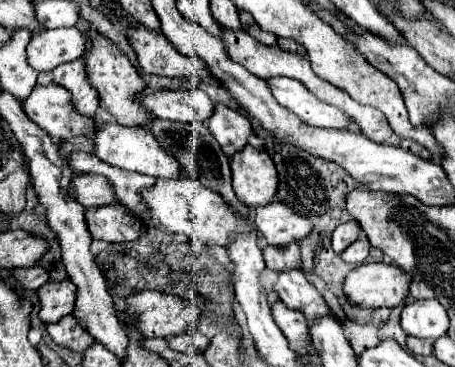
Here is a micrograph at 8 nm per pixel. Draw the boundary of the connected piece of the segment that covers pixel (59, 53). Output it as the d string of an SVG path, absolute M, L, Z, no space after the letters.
M75 26L43 30L33 34L27 46L27 60L37 72L51 72L59 64L77 60L83 56L87 38Z

